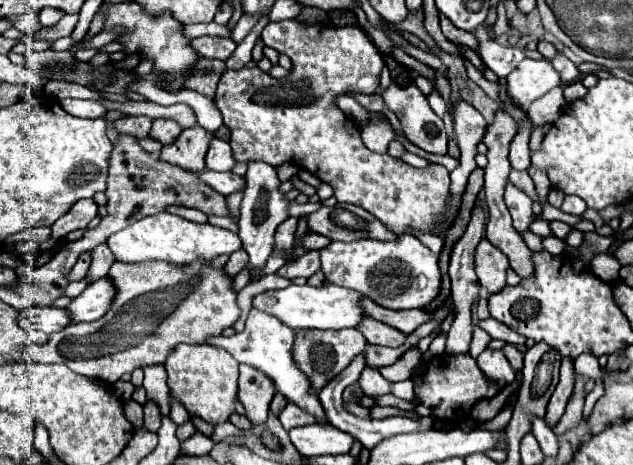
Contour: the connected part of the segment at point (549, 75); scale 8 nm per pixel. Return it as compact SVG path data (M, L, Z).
M524 58L520 66L510 72L506 90L514 102L528 108L536 98L544 96L556 86L560 86L560 78L550 60Z

